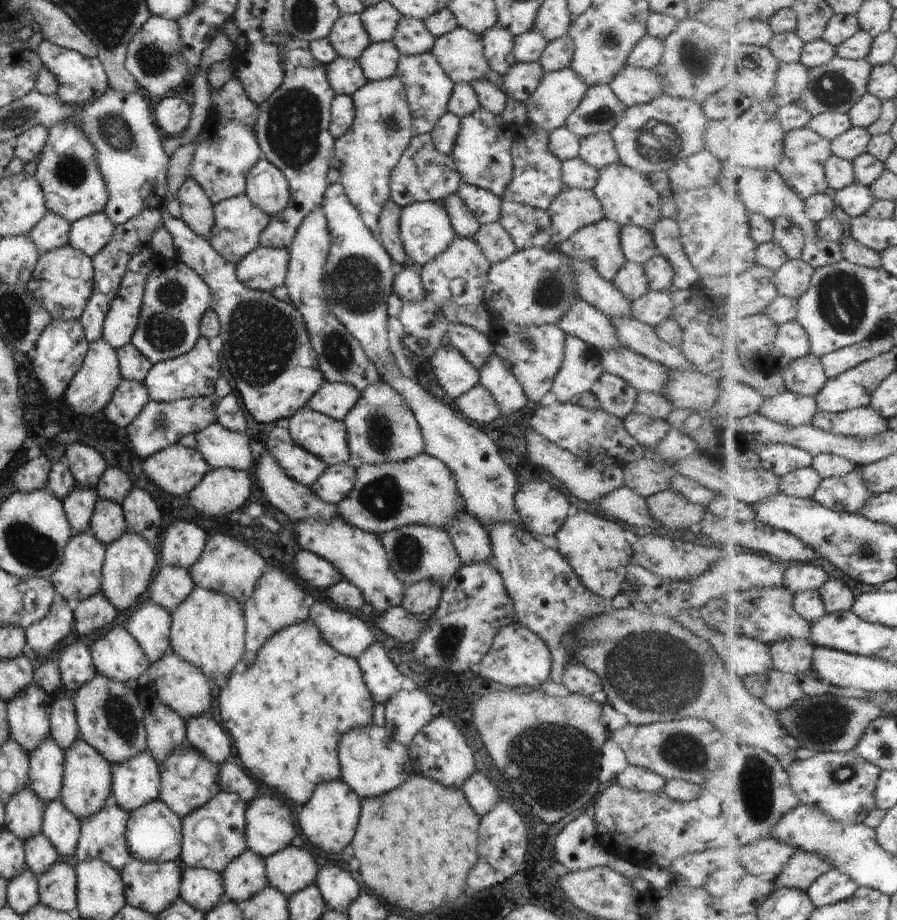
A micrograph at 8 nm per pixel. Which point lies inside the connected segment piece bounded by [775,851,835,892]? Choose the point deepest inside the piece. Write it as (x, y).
(805, 867)

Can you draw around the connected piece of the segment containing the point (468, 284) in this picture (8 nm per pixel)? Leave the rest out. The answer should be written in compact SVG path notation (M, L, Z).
M457 236L435 260L421 265L418 276L425 301L431 300L437 306L444 301L458 306L482 304L483 286L487 282L490 266L491 262L481 254L473 240Z

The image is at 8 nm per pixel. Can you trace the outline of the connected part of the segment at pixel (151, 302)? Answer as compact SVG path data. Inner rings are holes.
M176 257L159 259L158 264L147 274L139 318L130 343L151 364L189 352L200 336L200 320L209 309L210 301L207 284L189 266Z

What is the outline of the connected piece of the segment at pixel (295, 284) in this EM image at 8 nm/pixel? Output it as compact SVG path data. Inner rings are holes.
M313 208L296 229L295 235L291 238L291 245L288 247L289 260L284 286L290 304L301 314L311 348L317 356L317 369L323 374L323 379L331 383L344 383L353 386L355 390L361 392L373 384L380 381L373 364L367 361L359 344L355 338L343 328L343 324L337 322L325 308L325 292L321 288L323 280L323 264L327 260L329 249L329 234L327 220L321 212L321 208Z

